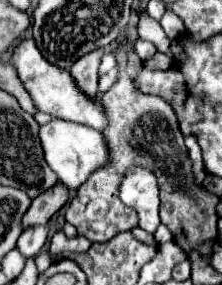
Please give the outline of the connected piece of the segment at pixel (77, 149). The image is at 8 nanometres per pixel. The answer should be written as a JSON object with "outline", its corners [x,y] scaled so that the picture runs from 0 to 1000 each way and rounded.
{"outline":[[[243,414],[225,435],[180,449],[180,491],[216,582],[252,604],[261,632],[324,674],[351,667],[360,646],[378,646],[414,604],[495,568],[495,512],[477,512],[468,470],[378,435]]]}

